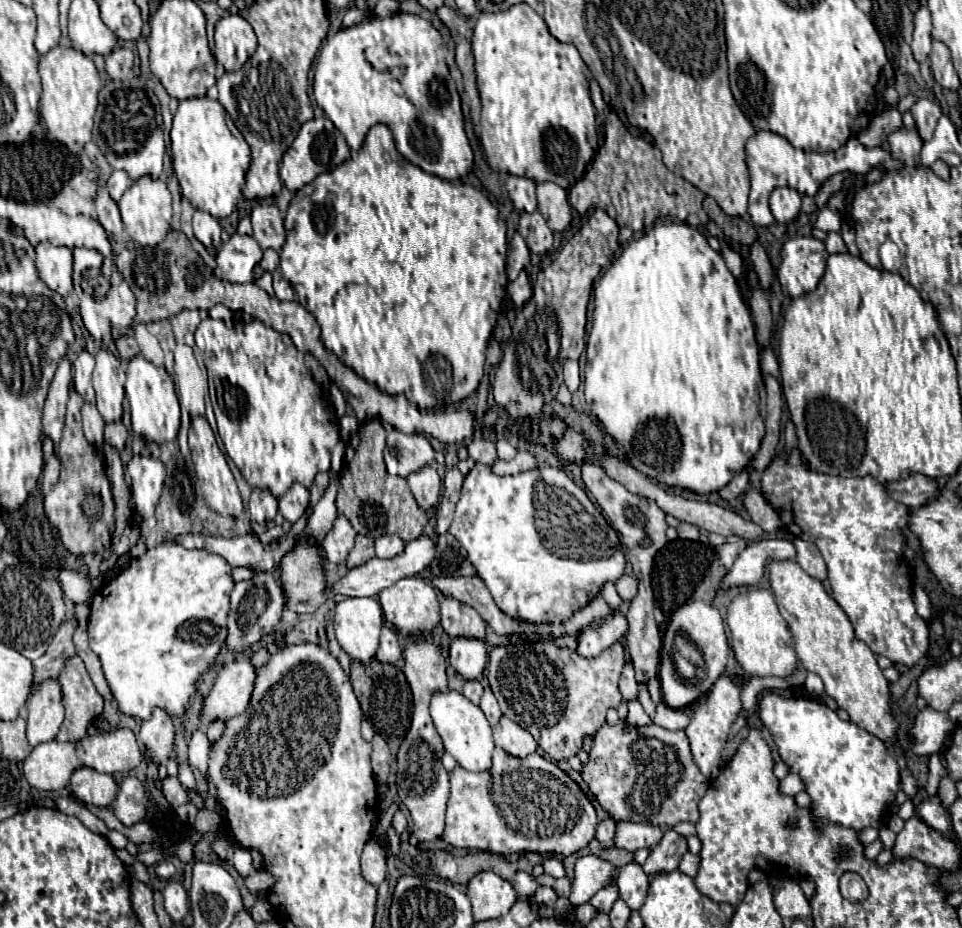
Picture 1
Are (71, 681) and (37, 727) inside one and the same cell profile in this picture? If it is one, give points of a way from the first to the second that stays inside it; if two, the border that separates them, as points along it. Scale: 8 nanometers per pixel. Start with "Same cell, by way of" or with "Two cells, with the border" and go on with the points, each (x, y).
Two cells, with the border (55, 740), (56, 735), (59, 733), (60, 727), (62, 726), (62, 723), (65, 719), (63, 693), (58, 678)

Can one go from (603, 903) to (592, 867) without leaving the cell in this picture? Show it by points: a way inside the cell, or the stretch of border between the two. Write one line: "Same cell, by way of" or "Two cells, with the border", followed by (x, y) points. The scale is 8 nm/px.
Two cells, with the border (590, 902), (590, 899), (616, 875)

